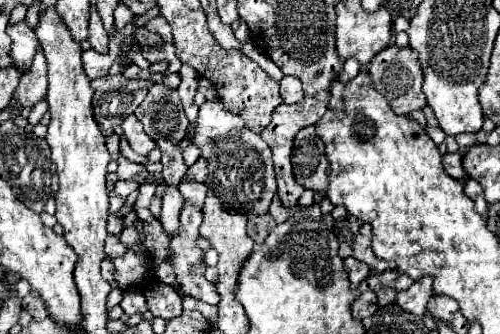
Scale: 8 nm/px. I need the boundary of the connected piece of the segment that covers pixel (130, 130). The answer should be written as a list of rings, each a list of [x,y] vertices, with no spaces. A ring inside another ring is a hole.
[[[133,114],[123,120],[121,128],[123,128],[123,132],[125,132],[125,136],[127,136],[131,148],[133,148],[137,154],[145,156],[145,154],[149,154],[149,152],[153,150],[153,146],[155,146],[153,138],[149,138],[149,136],[145,134],[143,124],[139,124],[139,120],[137,120]]]

